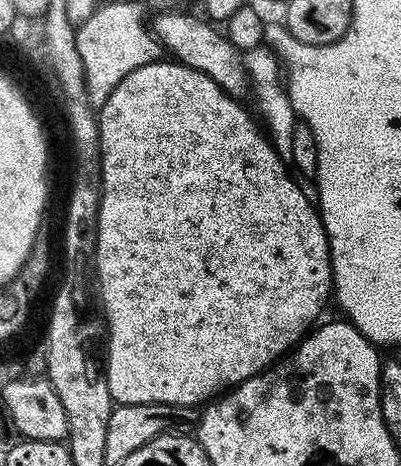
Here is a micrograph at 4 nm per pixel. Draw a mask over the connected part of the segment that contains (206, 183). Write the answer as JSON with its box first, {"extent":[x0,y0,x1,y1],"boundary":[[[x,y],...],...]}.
{"extent":[92,60,332,407],"boundary":[[[159,60],[148,64],[144,68],[136,68],[136,72],[128,72],[128,76],[124,76],[124,80],[120,80],[120,84],[112,92],[112,96],[108,96],[106,103],[97,111],[102,183],[97,215],[97,242],[95,244],[92,266],[93,269],[98,269],[98,286],[102,289],[102,306],[106,309],[106,326],[110,329],[110,343],[106,346],[104,375],[115,403],[168,404],[169,406],[192,407],[197,407],[199,405],[198,402],[202,402],[201,404],[209,403],[211,400],[217,399],[223,392],[239,386],[244,380],[248,380],[252,376],[256,376],[262,370],[273,366],[282,355],[290,353],[290,351],[310,333],[315,323],[323,317],[323,315],[321,316],[322,309],[326,306],[326,300],[328,302],[331,299],[332,275],[330,272],[330,242],[326,239],[326,229],[322,223],[321,213],[315,205],[311,204],[309,200],[306,199],[304,193],[300,192],[291,167],[280,160],[276,148],[270,143],[267,131],[259,125],[253,113],[250,115],[249,112],[241,106],[242,104],[239,99],[232,97],[231,94],[226,94],[225,91],[216,84],[216,80],[204,76],[204,72],[196,72],[192,68],[188,68],[182,65],[182,63],[173,60]]]}

